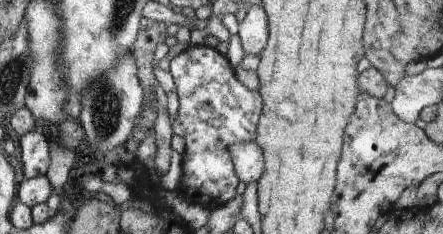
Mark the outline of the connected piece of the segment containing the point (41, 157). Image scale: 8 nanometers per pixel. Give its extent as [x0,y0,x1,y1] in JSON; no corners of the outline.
[19,128,51,180]

